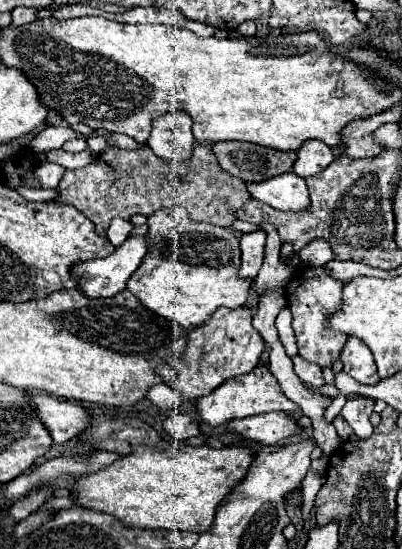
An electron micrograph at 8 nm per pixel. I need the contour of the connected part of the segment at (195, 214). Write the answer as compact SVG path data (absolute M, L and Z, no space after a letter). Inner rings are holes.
M146 146L142 150L108 148L96 156L92 164L78 170L66 170L58 192L60 202L76 206L94 222L100 236L106 236L106 228L116 216L124 220L130 220L132 214L150 216L154 210L170 208L174 204L184 206L196 222L228 228L236 220L234 210L250 200L246 182L228 176L208 146L196 146L190 162L162 162L162 158L154 156Z

